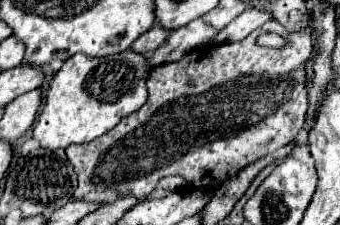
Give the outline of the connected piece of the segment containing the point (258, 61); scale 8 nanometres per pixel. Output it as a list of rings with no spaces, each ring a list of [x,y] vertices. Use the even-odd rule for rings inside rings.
[[[268,21],[268,25],[252,31],[242,41],[208,45],[184,55],[180,61],[154,67],[148,77],[148,101],[140,111],[124,117],[110,133],[90,143],[66,149],[66,155],[78,173],[78,189],[74,197],[80,201],[100,203],[116,201],[128,193],[134,197],[146,197],[152,193],[160,177],[174,173],[188,177],[192,189],[214,189],[246,165],[290,145],[306,123],[306,61],[310,57],[312,37],[306,29],[290,33],[280,23]],[[266,31],[286,35],[288,45],[284,49],[260,49],[256,37]],[[188,79],[192,79],[194,85],[188,85]]]

